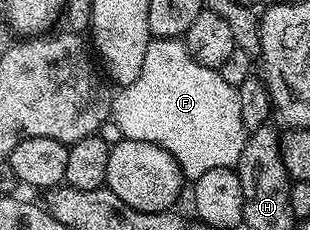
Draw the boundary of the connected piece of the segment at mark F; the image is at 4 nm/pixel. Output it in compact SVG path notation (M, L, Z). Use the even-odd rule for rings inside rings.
M152 38L146 48L142 72L136 82L121 87L112 98L111 123L116 123L119 135L138 142L156 143L177 160L183 175L194 182L206 170L236 168L246 139L242 109L238 106L238 90L225 82L220 71L202 66L190 54L183 39Z

